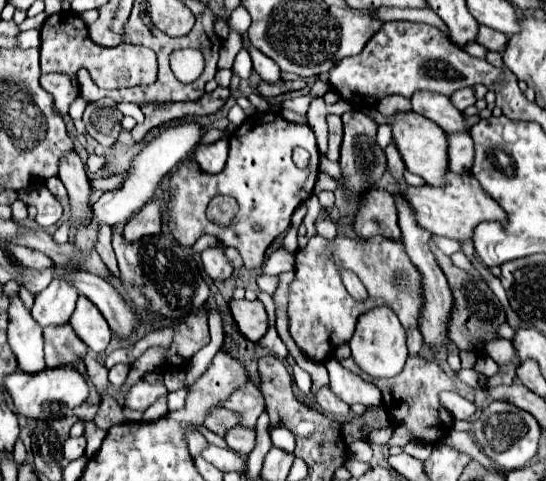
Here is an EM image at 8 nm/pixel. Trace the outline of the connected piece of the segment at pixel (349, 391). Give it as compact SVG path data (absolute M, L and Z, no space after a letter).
M328 359L326 369L330 373L330 387L332 387L332 391L342 401L346 401L348 405L352 405L352 403L362 403L366 407L380 405L382 395L380 395L380 389L374 383L368 383L360 375L348 371L336 359Z

